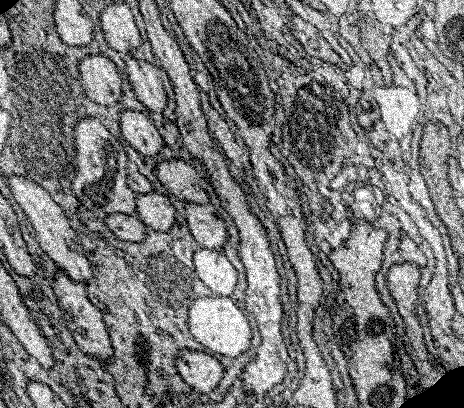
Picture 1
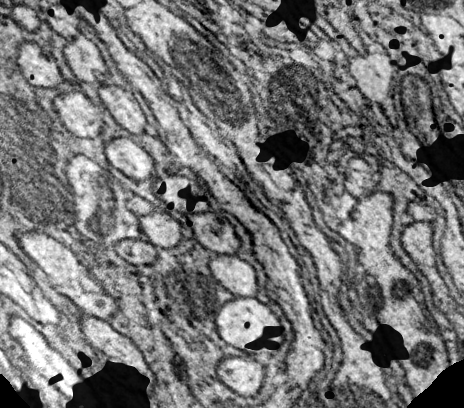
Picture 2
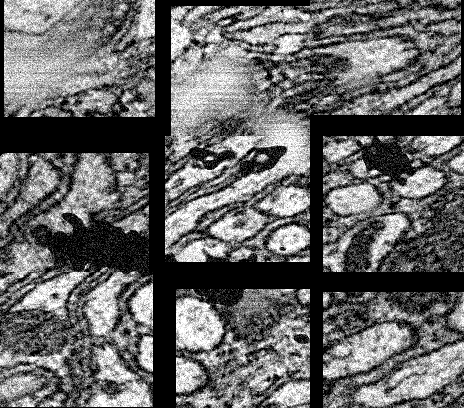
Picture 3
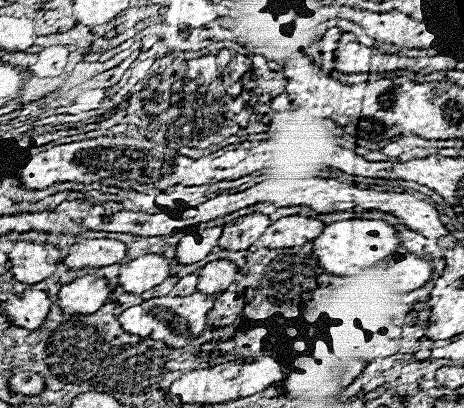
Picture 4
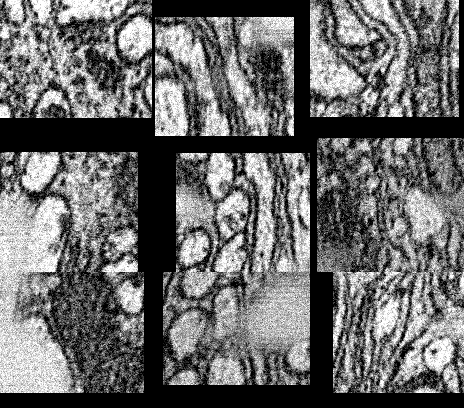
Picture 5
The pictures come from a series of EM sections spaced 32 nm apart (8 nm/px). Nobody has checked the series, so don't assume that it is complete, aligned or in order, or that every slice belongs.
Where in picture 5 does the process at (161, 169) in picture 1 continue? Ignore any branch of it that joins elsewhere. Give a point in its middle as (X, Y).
(227, 264)

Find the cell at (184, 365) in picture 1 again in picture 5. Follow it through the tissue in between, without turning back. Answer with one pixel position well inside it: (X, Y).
(137, 37)

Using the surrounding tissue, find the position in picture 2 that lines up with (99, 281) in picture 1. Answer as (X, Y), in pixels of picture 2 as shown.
(120, 310)

